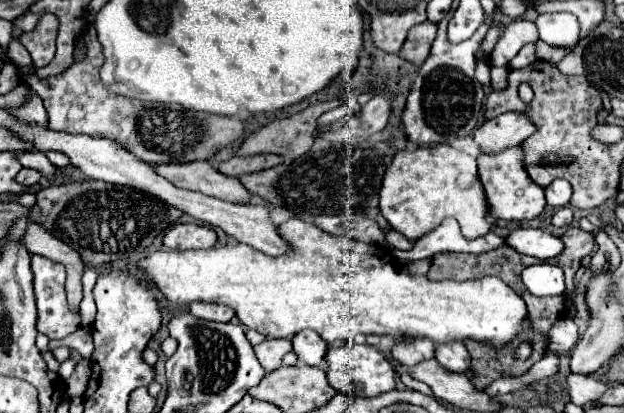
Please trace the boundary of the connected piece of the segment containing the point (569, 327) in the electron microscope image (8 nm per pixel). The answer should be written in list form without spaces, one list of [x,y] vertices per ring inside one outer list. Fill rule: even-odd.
[[[560,317],[548,331],[546,351],[562,357],[570,355],[578,343],[578,327],[570,317]]]

